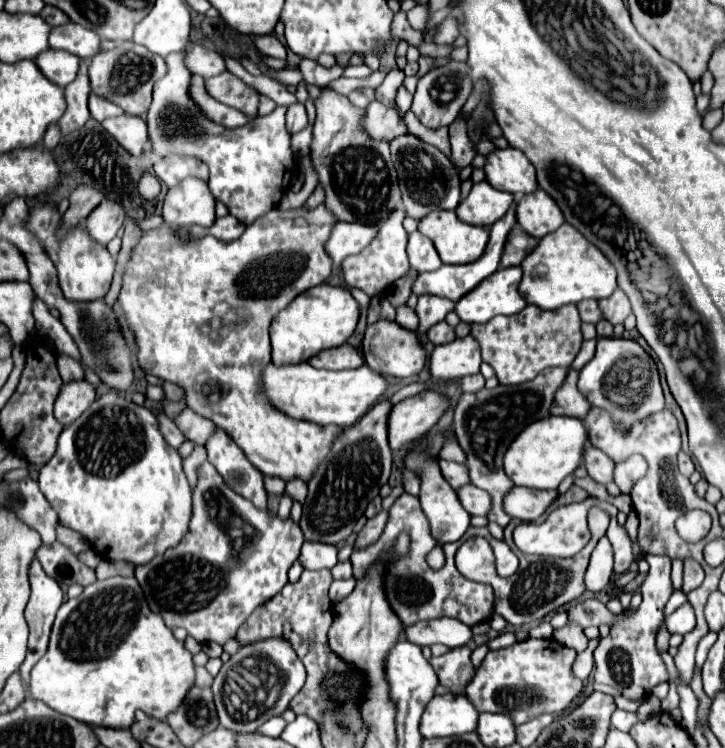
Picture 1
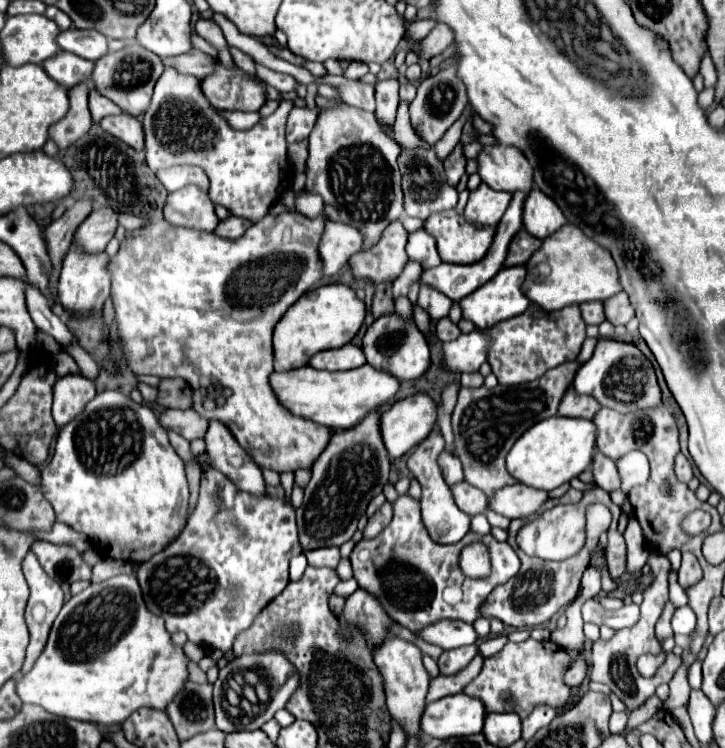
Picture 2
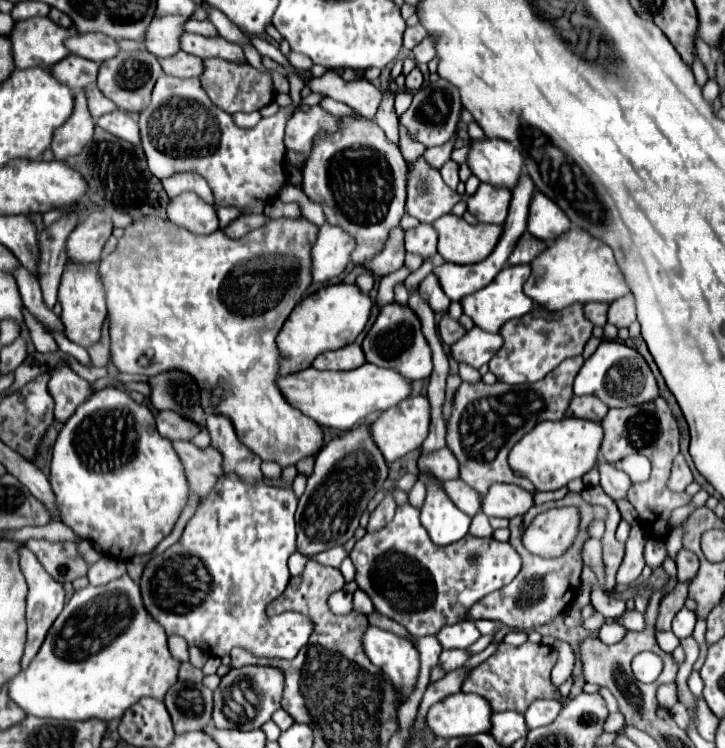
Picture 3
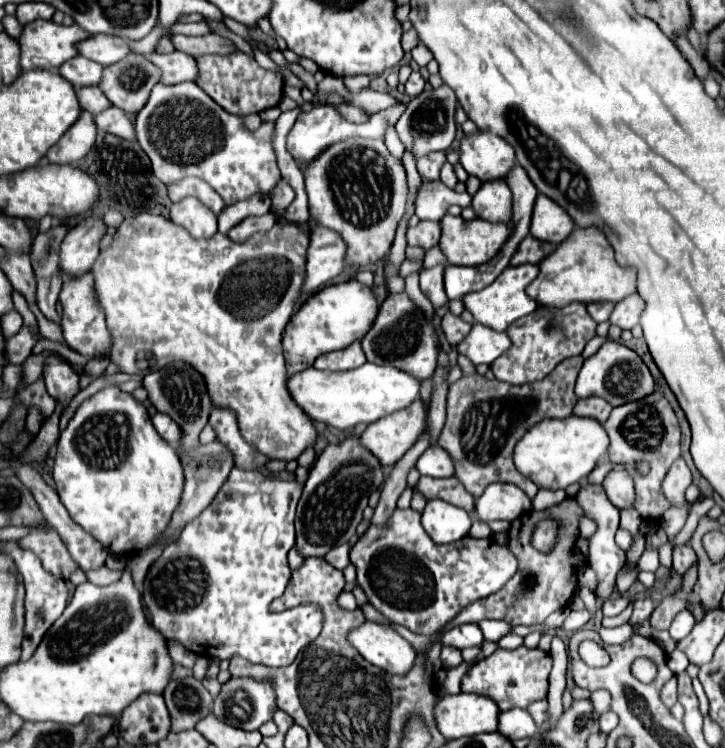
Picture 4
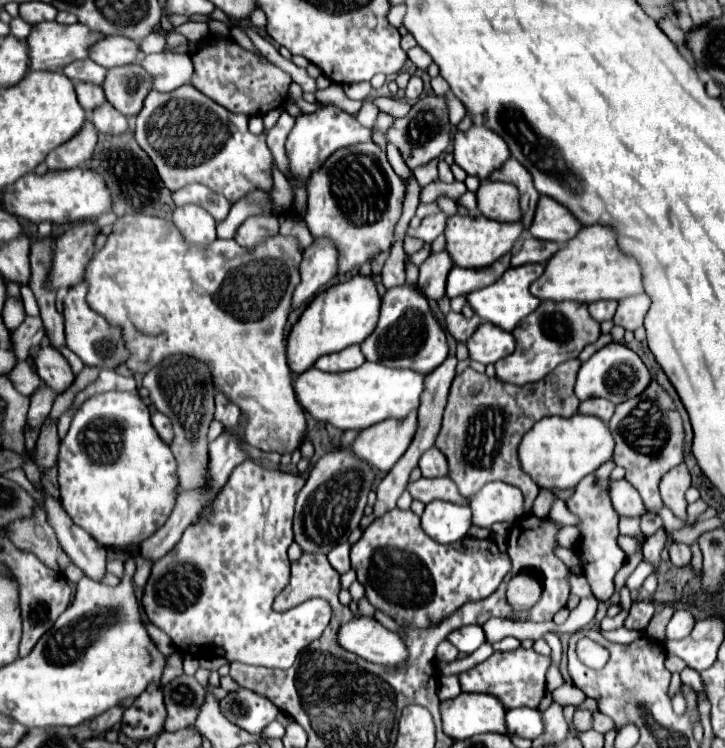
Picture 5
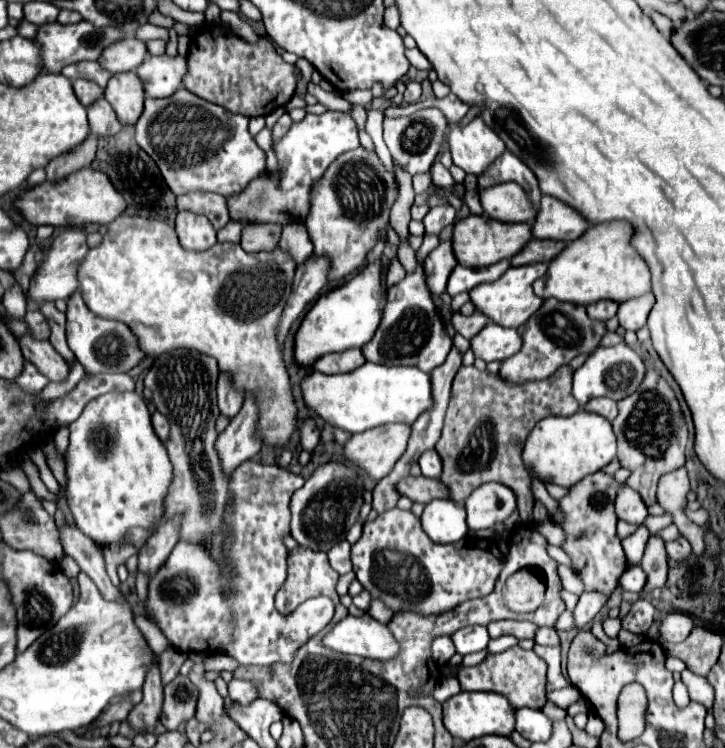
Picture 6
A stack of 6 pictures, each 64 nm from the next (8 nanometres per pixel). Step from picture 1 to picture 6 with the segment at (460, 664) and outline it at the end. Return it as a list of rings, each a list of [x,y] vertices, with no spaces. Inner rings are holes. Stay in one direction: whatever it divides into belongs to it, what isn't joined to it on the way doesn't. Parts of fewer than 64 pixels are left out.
[[[438,636],[434,642],[432,642],[432,658],[436,664],[446,664],[452,654],[454,654],[454,644],[452,644],[452,638],[450,636]]]

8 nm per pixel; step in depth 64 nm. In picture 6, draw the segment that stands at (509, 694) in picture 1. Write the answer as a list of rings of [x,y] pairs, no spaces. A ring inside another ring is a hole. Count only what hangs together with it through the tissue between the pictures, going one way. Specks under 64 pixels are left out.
[[[512,646],[500,654],[492,654],[476,666],[462,666],[458,670],[458,680],[462,690],[504,694],[516,708],[542,708],[546,702],[546,662],[536,656],[534,650],[524,650],[520,646]]]

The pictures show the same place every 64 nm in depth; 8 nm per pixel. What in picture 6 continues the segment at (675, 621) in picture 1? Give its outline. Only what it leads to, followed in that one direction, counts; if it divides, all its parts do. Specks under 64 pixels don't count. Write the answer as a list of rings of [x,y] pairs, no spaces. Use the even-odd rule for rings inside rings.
[[[670,612],[660,620],[660,628],[658,628],[658,644],[666,644],[666,642],[680,642],[686,640],[688,634],[692,632],[694,624],[686,614],[680,612]]]

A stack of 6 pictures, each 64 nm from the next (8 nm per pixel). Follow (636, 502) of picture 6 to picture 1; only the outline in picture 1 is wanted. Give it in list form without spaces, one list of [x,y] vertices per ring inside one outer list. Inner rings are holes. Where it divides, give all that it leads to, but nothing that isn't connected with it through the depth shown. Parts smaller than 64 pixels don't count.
[[[590,444],[584,450],[584,466],[588,470],[588,476],[604,486],[614,480],[614,462],[602,450]]]

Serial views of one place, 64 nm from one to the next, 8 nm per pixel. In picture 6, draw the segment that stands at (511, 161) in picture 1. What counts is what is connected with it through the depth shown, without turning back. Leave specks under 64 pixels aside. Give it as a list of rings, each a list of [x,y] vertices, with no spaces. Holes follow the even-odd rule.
[[[480,116],[472,118],[468,124],[448,124],[446,140],[454,164],[466,174],[476,176],[506,150],[500,136],[488,128]]]

